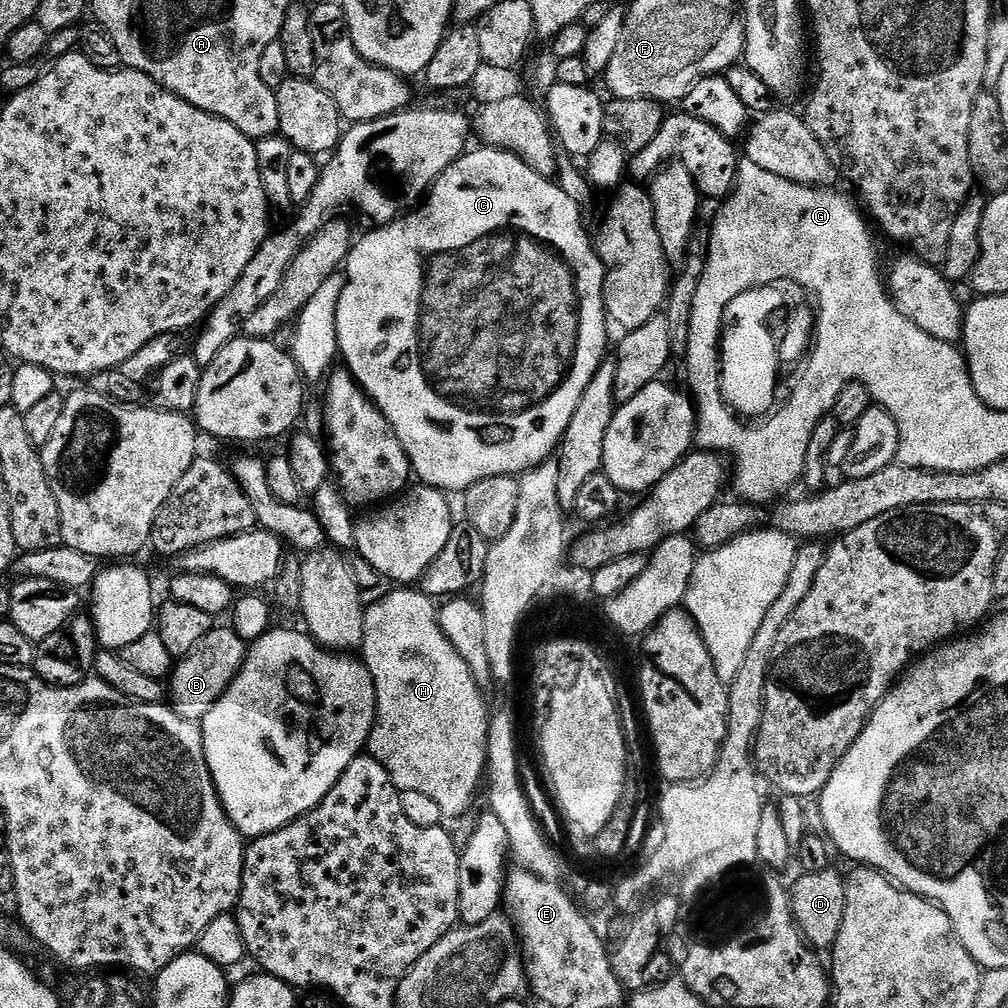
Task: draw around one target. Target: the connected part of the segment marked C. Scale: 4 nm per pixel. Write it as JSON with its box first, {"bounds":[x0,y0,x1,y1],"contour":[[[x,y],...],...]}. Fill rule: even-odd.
{"bounds":[336,146,610,494],"contour":[[[480,146],[477,149],[477,152],[469,151],[461,156],[460,159],[454,161],[437,178],[436,183],[432,185],[427,193],[426,201],[428,200],[428,204],[421,203],[419,205],[421,208],[417,212],[409,211],[407,214],[393,220],[390,224],[373,227],[371,229],[373,232],[368,232],[361,240],[359,237],[355,241],[352,253],[349,254],[346,261],[346,279],[342,290],[342,298],[338,302],[338,314],[336,315],[336,329],[338,330],[338,342],[340,343],[339,355],[342,357],[343,363],[348,371],[351,372],[352,377],[360,383],[364,393],[378,406],[378,410],[382,410],[382,414],[388,419],[390,426],[394,426],[394,434],[398,434],[398,442],[402,442],[402,446],[406,450],[408,460],[412,464],[415,479],[421,485],[438,488],[445,494],[453,494],[452,492],[463,494],[467,492],[470,486],[495,476],[514,476],[519,478],[524,473],[547,461],[559,449],[560,440],[566,434],[566,426],[570,426],[570,418],[574,418],[574,410],[578,410],[578,402],[582,402],[582,394],[586,394],[586,386],[590,386],[590,378],[594,378],[598,366],[606,358],[607,352],[604,351],[608,348],[608,328],[610,329],[608,314],[604,310],[604,263],[600,260],[599,251],[594,247],[593,237],[591,240],[588,237],[587,230],[584,229],[583,219],[585,217],[582,215],[579,206],[570,200],[569,195],[563,193],[556,182],[553,182],[549,177],[539,176],[537,172],[530,170],[530,166],[526,166],[526,162],[519,160],[514,153],[506,152],[502,148],[490,148],[487,146]]]}

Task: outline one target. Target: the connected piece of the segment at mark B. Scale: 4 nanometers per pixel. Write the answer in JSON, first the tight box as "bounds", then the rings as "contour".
{"bounds":[166,627,249,722],"contour":[[[213,627],[212,632],[206,634],[206,638],[202,638],[202,642],[198,642],[198,646],[194,646],[194,650],[190,650],[188,656],[175,661],[171,677],[166,684],[166,692],[170,697],[170,707],[182,718],[197,722],[203,721],[210,706],[214,706],[214,702],[218,702],[218,698],[222,698],[222,694],[230,686],[230,682],[234,682],[234,678],[242,670],[244,659],[248,656],[248,650],[249,645],[232,627]]]}

